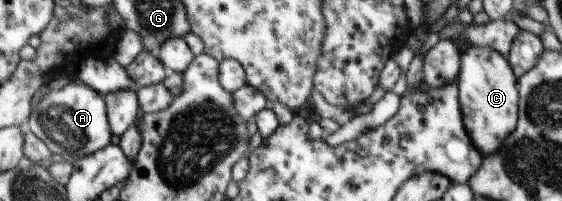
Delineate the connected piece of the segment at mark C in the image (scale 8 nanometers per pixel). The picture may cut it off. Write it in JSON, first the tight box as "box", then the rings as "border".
{"box":[458,47,518,156],"border":[[[462,47],[458,74],[458,99],[463,122],[475,148],[483,156],[496,153],[518,123],[518,78],[509,61],[495,49]]]}

